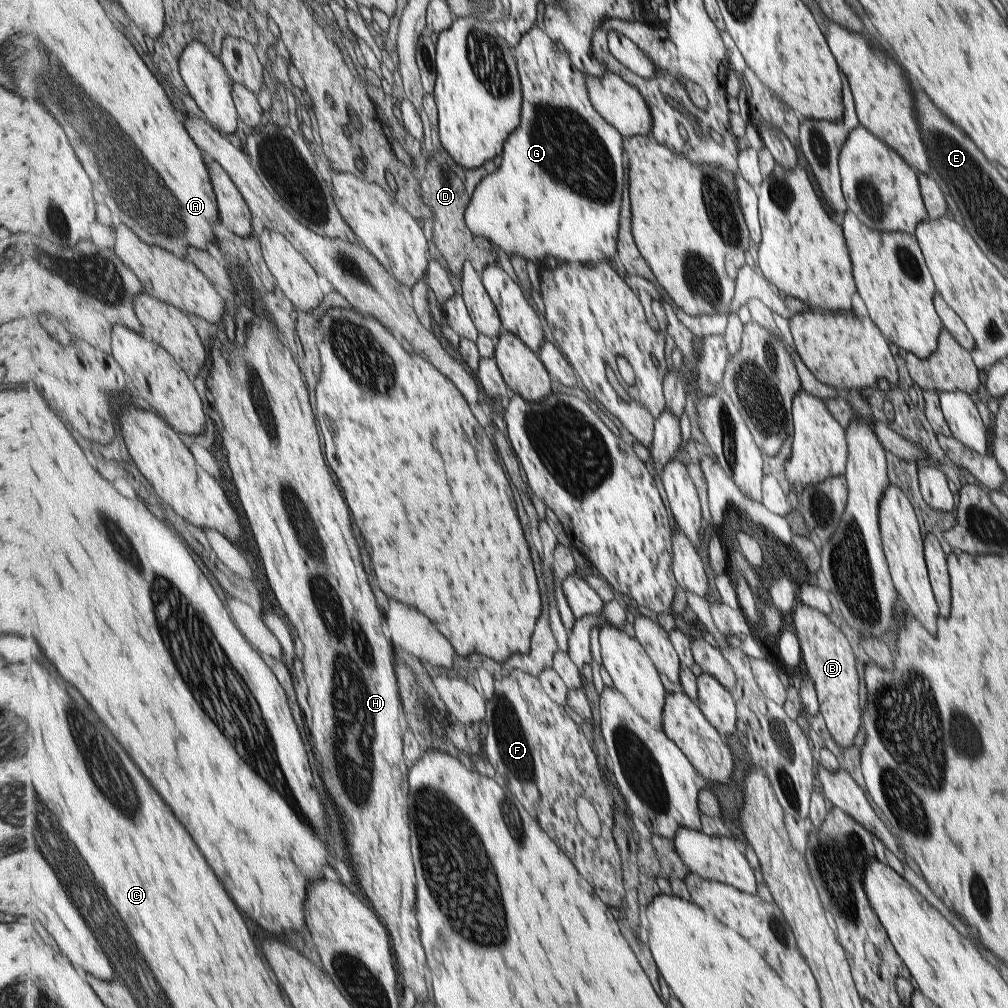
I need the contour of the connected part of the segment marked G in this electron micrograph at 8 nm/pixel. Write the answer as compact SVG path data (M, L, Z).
M533 27L520 41L519 46L512 48L515 61L517 62L517 72L519 80L523 82L523 94L525 94L525 108L523 108L523 122L505 143L505 154L503 154L502 165L497 172L486 176L476 188L468 208L466 210L466 223L471 232L476 237L486 238L493 244L501 248L507 256L521 256L526 260L531 260L535 264L544 264L547 256L552 256L558 262L568 263L580 262L586 264L598 264L601 262L617 261L618 243L620 238L619 214L622 211L622 200L624 199L624 188L628 180L626 150L624 147L625 137L612 125L605 120L600 112L597 112L588 91L587 76L581 72L568 53L561 52L561 48L555 41L541 28Z

